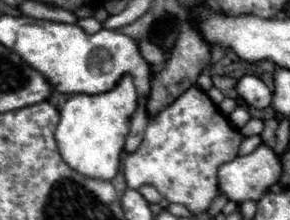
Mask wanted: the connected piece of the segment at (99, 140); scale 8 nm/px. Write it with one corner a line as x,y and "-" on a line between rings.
129,75
123,77
123,81
101,95
73,95
61,109
61,121
57,125
55,131
55,141
59,147
59,153
63,157
63,161
71,167
77,169
77,173
85,175
85,177
93,177
93,179
101,179
101,181
111,181
117,171
119,171
119,157
121,157
121,149
125,143
125,137
129,133
129,119
137,107
137,91
133,87
133,81

